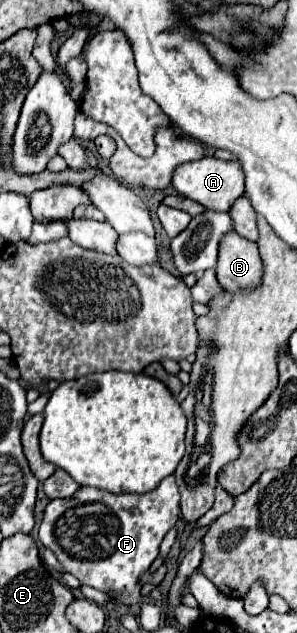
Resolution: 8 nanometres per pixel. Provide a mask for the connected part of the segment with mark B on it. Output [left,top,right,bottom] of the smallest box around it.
[217,229,261,289]

